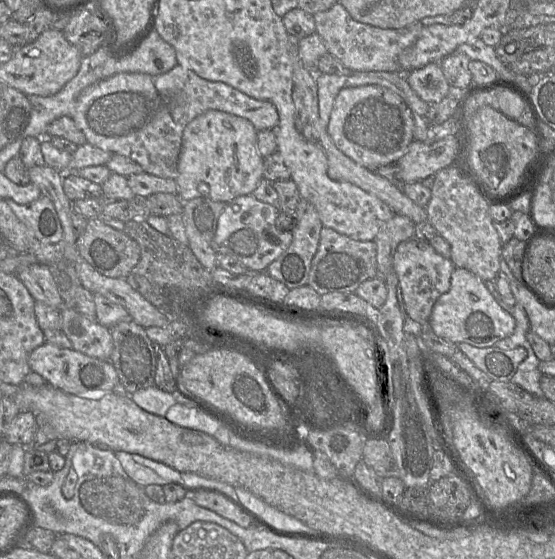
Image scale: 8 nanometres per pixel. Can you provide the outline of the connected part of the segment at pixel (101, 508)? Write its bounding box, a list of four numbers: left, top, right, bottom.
[80,477,145,526]

